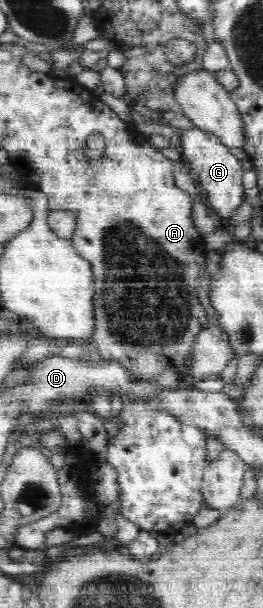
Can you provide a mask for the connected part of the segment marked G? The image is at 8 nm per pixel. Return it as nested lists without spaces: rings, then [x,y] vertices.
[[[194,127],[178,133],[182,159],[188,165],[190,173],[196,178],[205,203],[223,221],[228,221],[230,216],[236,212],[236,208],[245,201],[245,189],[242,182],[244,172],[240,160],[236,156],[232,156],[230,150],[222,145],[220,140],[202,129]]]

